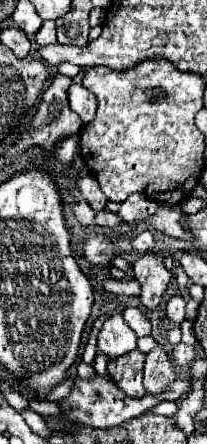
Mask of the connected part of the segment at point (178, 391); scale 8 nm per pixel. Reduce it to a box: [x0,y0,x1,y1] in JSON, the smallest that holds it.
[57,374,189,428]

